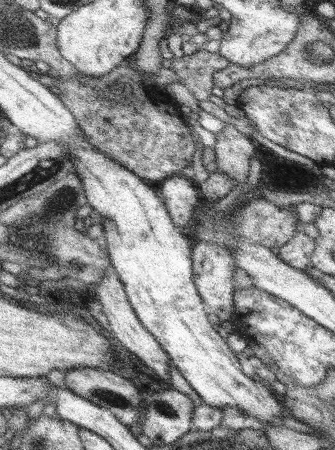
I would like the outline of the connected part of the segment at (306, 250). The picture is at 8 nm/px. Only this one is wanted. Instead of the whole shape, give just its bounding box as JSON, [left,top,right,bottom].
[274,230,314,278]

